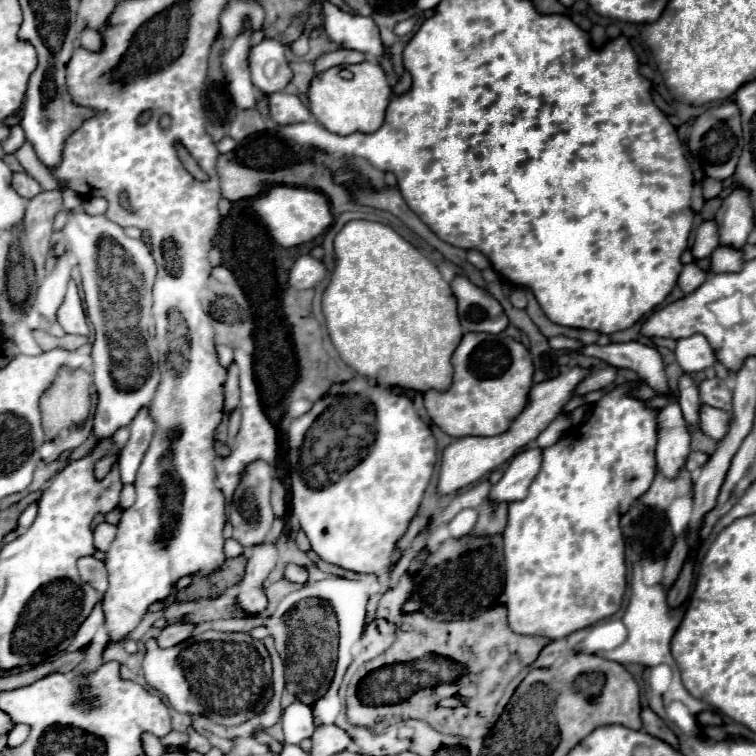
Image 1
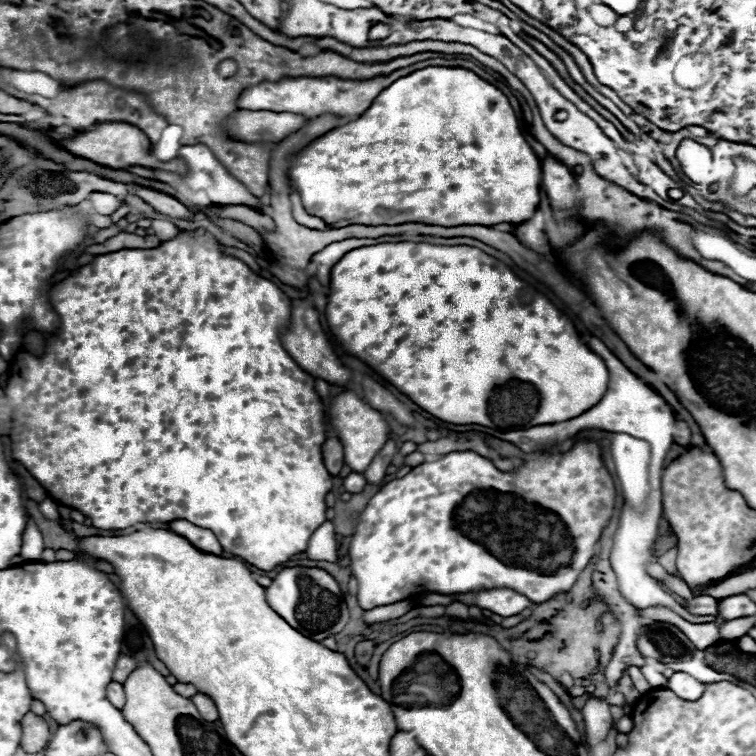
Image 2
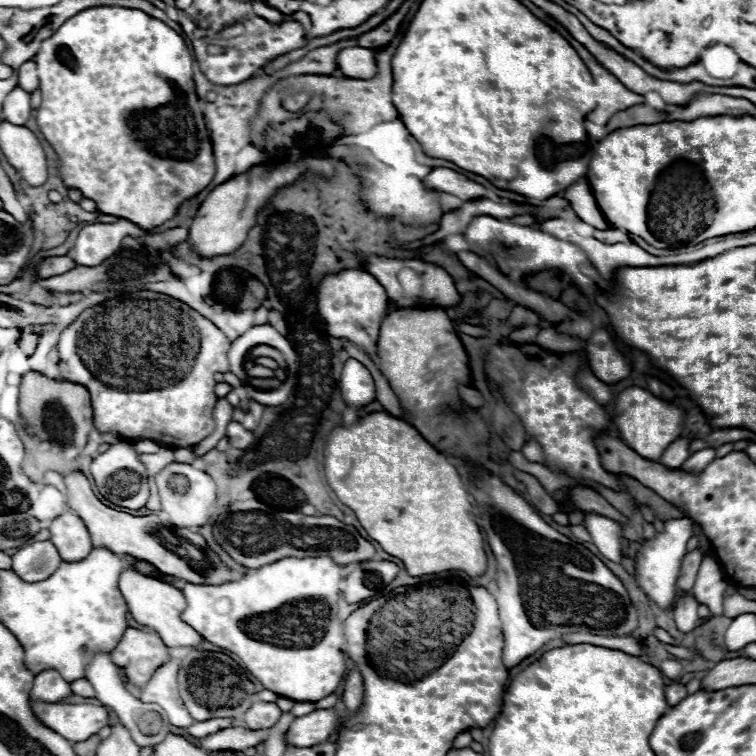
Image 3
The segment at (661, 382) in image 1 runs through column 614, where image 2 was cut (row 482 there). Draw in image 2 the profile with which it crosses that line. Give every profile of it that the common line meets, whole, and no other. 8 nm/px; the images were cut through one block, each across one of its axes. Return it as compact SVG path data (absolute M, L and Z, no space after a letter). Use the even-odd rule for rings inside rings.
M352 472L352 474L348 474L348 476L344 478L344 488L346 488L346 492L350 492L350 494L362 492L364 486L366 486L366 478L364 478L364 474L360 474L360 472Z

